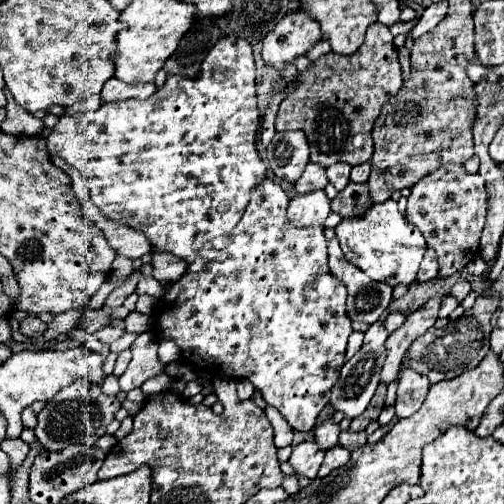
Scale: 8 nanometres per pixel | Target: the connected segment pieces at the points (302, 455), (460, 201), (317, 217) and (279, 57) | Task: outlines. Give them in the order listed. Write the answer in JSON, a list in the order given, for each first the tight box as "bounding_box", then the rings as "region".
[{"bounding_box":[290,441,324,479],"region":[[[302,441],[300,445],[294,447],[290,455],[290,463],[296,469],[296,473],[312,477],[312,479],[316,477],[322,465],[322,459],[324,459],[324,451],[314,441]]]},{"bounding_box":[406,164,486,277],"region":[[[444,164],[412,187],[406,221],[418,227],[426,243],[436,251],[440,277],[450,277],[478,257],[478,243],[486,221],[486,181],[478,173],[466,173],[463,165]]]},{"bounding_box":[288,191,330,225],"region":[[[312,191],[306,195],[296,195],[290,201],[288,213],[292,217],[294,225],[324,225],[330,211],[330,199],[324,191]]]},{"bounding_box":[262,11,322,71],"region":[[[292,11],[264,37],[262,59],[268,67],[282,71],[286,65],[294,65],[298,57],[304,57],[318,41],[322,41],[318,21],[304,11]]]}]

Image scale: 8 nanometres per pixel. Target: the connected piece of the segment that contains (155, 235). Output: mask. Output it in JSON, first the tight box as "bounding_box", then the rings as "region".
{"bounding_box":[46,35,266,263],"region":[[[228,35],[220,39],[214,49],[208,53],[208,57],[202,63],[202,69],[196,77],[182,77],[182,75],[170,75],[164,83],[162,89],[158,89],[154,95],[148,99],[128,99],[120,103],[104,103],[100,109],[92,113],[76,113],[76,115],[62,115],[58,125],[52,129],[52,133],[46,139],[48,151],[60,155],[66,163],[74,165],[88,183],[88,191],[94,199],[94,203],[100,207],[100,211],[118,223],[124,223],[136,231],[142,231],[154,249],[160,251],[170,251],[176,257],[184,259],[186,263],[194,263],[198,257],[210,257],[210,253],[220,251],[230,243],[230,231],[238,225],[240,215],[244,213],[246,205],[250,203],[250,193],[252,189],[266,177],[266,165],[260,159],[256,151],[256,127],[260,123],[260,111],[258,111],[258,101],[256,101],[256,67],[254,67],[254,57],[252,57],[252,45],[242,39]]]}

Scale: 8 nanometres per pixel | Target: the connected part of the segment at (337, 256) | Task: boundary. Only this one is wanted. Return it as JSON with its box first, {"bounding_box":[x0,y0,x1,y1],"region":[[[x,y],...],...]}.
{"bounding_box":[328,237,392,325],"region":[[[336,237],[328,243],[328,253],[330,253],[330,271],[348,289],[346,313],[350,315],[350,319],[368,325],[376,323],[392,299],[392,287],[386,283],[372,281],[370,277],[366,277],[364,271],[358,271],[358,267],[348,263],[342,255],[342,249],[338,247]]]}

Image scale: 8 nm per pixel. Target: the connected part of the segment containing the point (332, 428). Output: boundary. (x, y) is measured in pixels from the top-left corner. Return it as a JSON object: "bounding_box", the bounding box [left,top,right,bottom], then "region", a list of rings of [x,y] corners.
{"bounding_box":[314,419,340,449],"region":[[[326,419],[322,423],[316,425],[314,429],[314,437],[316,437],[316,443],[322,447],[322,449],[330,449],[338,443],[338,435],[340,435],[340,425],[334,423],[332,419]]]}

